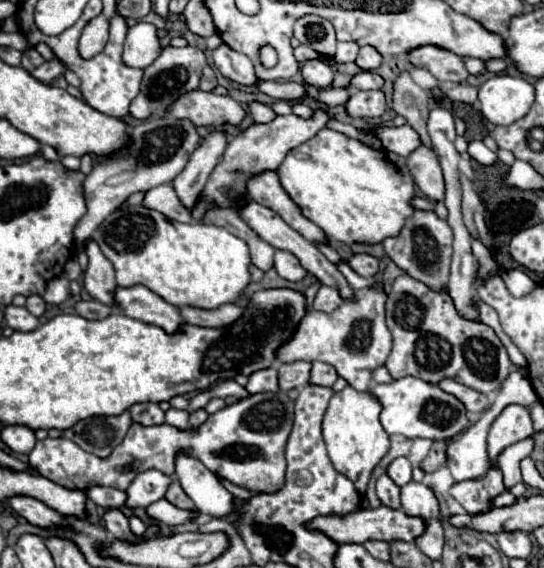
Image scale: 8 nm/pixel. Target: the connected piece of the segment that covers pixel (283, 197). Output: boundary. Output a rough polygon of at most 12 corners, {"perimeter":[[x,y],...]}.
{"perimeter":[[275,172],[249,178],[253,202],[277,212],[309,242],[327,234],[301,214]]}

